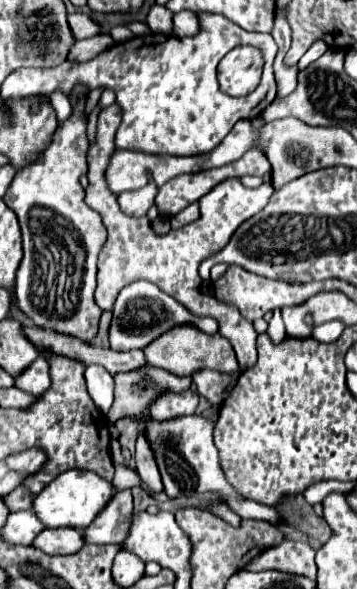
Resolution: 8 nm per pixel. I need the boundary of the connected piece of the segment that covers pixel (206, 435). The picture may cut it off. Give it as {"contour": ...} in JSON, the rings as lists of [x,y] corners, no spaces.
{"contour":[[[184,416],[182,420],[168,420],[166,424],[148,420],[146,432],[148,432],[148,440],[154,448],[154,456],[158,460],[158,468],[160,468],[162,482],[164,482],[164,492],[170,498],[192,496],[192,494],[202,494],[202,492],[216,492],[240,518],[266,520],[270,524],[278,526],[282,522],[282,514],[274,506],[262,506],[254,500],[244,498],[225,480],[218,450],[212,442],[214,424],[216,424],[216,418],[206,420],[202,416]]]}

